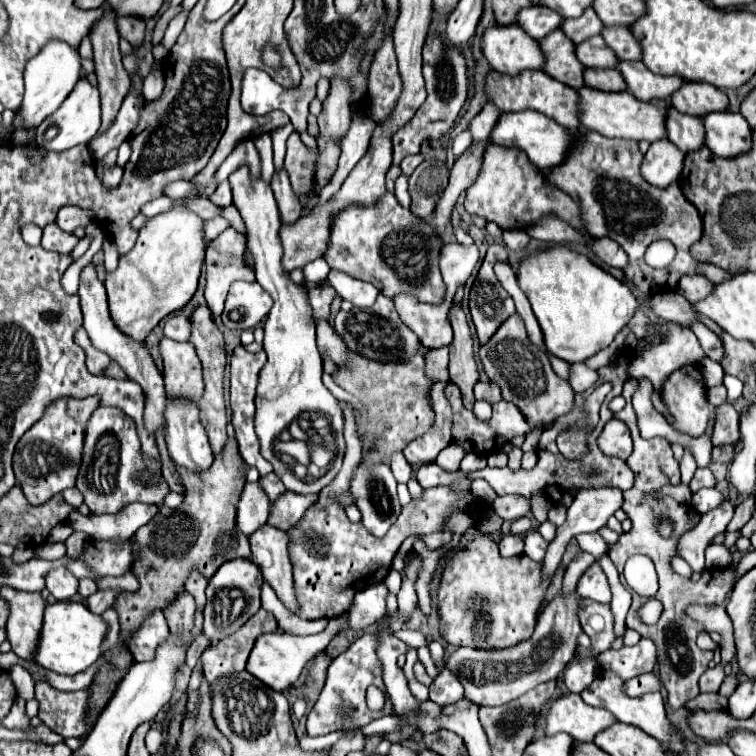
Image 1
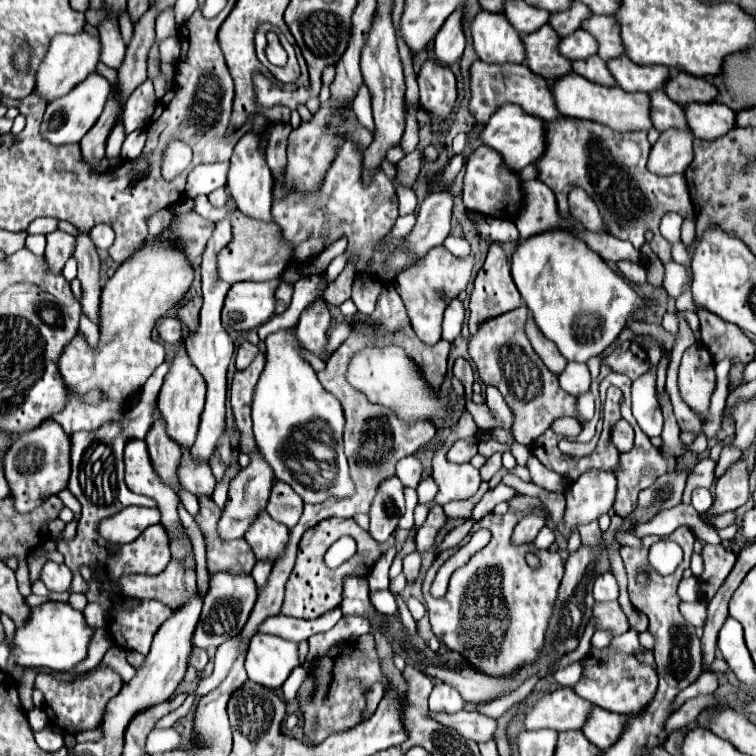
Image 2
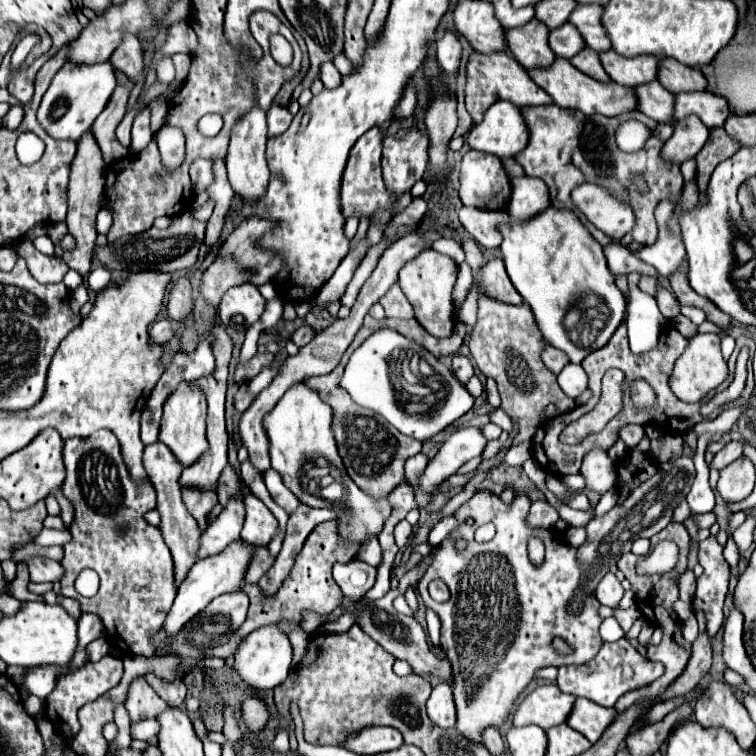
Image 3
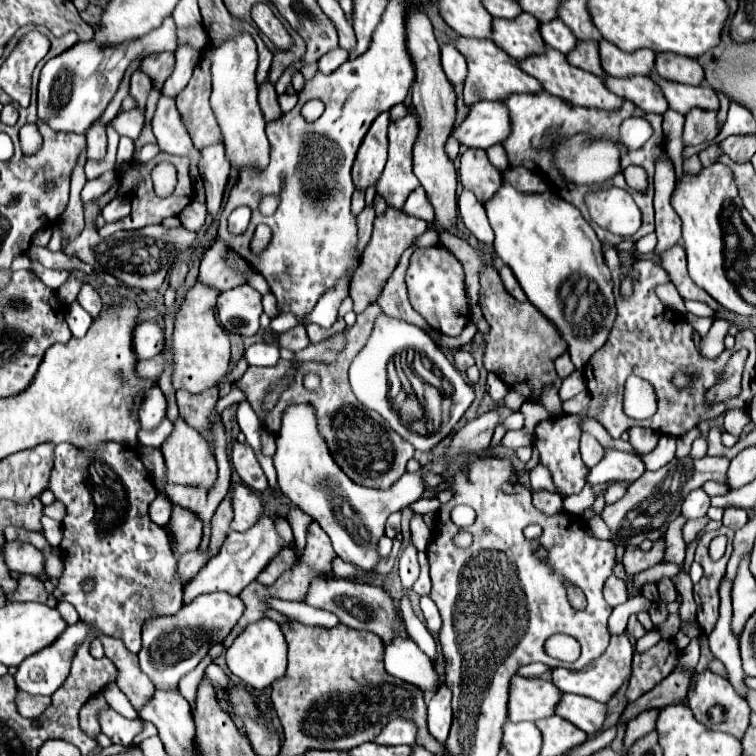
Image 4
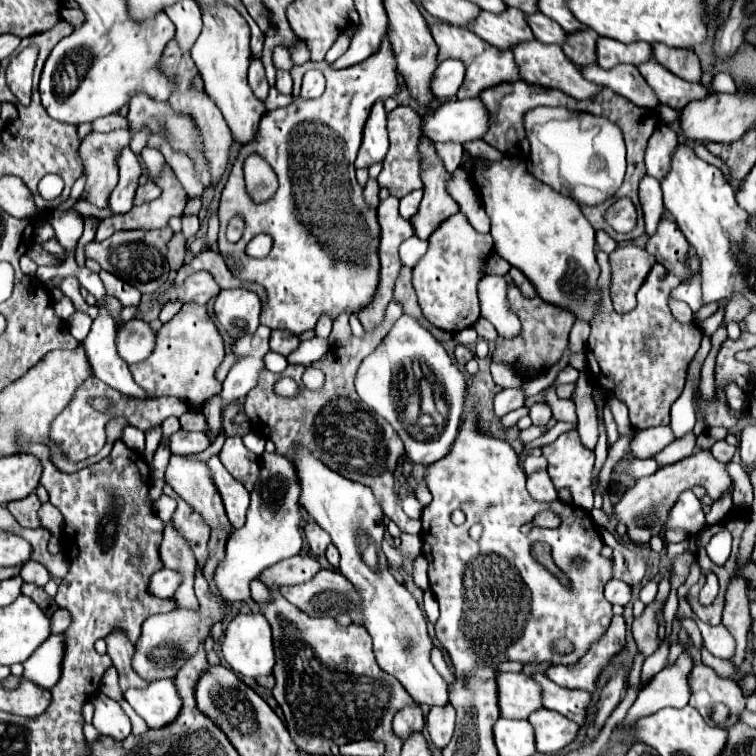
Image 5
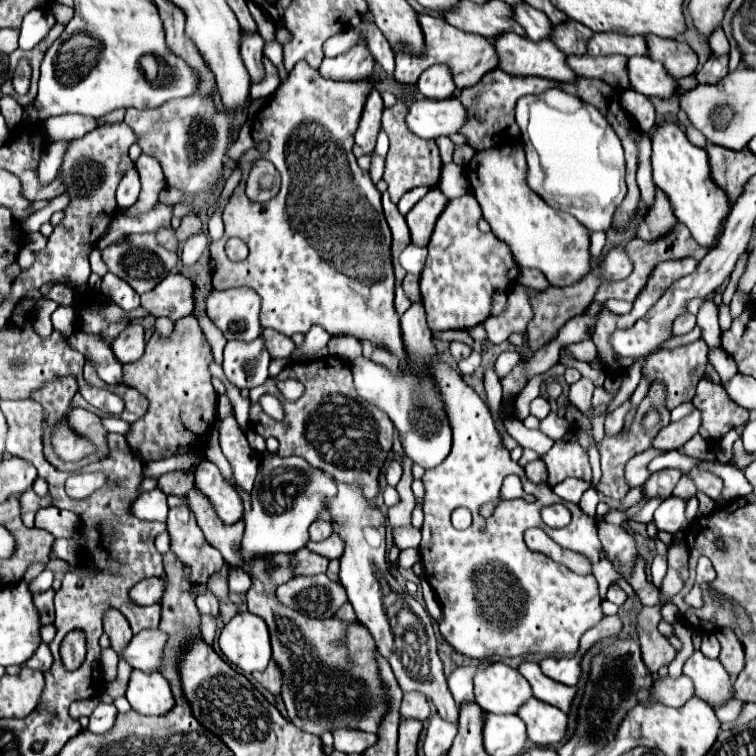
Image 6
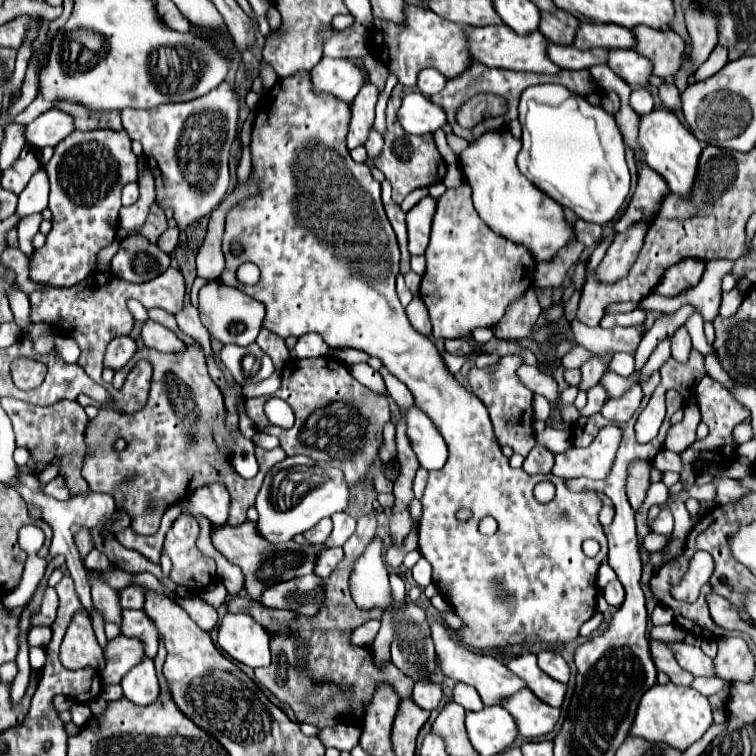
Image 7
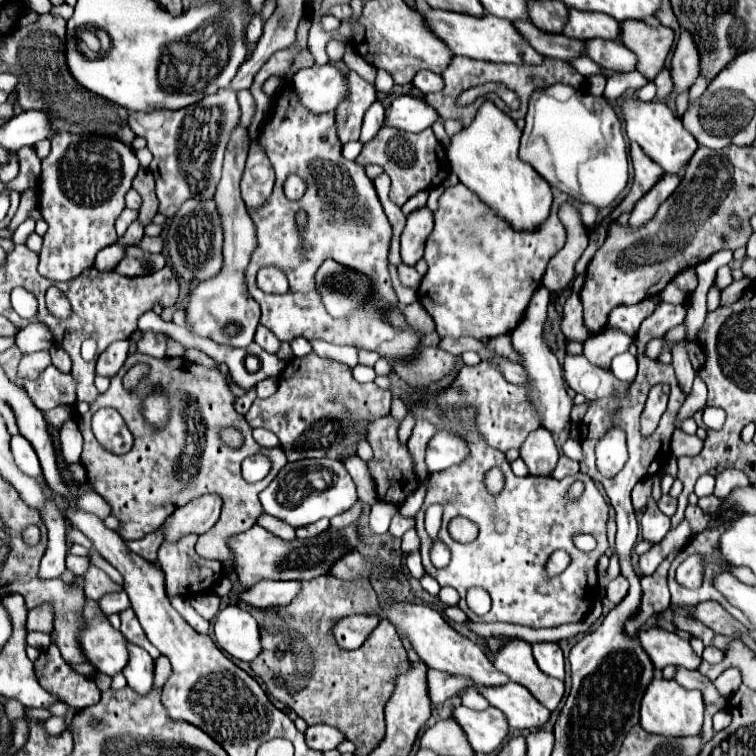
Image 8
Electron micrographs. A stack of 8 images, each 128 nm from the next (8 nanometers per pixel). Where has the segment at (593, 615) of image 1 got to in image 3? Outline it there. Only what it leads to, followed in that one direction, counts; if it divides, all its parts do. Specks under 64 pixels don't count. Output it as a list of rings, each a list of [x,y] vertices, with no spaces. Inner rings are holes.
[[[630,606],[628,610],[622,610],[622,608],[616,608],[616,610],[614,610],[614,618],[620,622],[620,626],[622,626],[624,632],[628,632],[628,630],[632,628],[632,624],[636,622],[638,616],[640,616],[638,606]]]

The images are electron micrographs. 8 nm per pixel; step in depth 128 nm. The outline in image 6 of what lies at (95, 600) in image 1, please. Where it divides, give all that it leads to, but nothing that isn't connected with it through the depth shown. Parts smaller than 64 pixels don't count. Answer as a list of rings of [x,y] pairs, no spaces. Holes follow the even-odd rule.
[[[42,642],[42,644],[36,648],[34,656],[28,660],[28,664],[26,664],[26,666],[36,668],[36,670],[40,670],[40,672],[46,672],[46,670],[52,666],[52,654],[50,654],[48,644],[44,644],[44,642]]]

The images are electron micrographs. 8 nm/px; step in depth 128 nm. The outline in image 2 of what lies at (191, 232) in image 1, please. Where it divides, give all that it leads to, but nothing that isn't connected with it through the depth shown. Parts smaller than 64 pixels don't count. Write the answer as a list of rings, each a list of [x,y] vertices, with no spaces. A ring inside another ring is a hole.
[[[148,240],[144,248],[140,248],[124,264],[120,264],[116,274],[102,288],[102,296],[100,296],[100,340],[98,340],[98,344],[90,346],[86,342],[86,338],[82,338],[82,334],[78,332],[70,340],[70,344],[64,348],[64,352],[58,360],[58,370],[62,370],[64,386],[66,386],[66,392],[68,392],[68,402],[66,402],[64,410],[52,414],[50,420],[58,422],[68,436],[74,434],[74,432],[80,432],[80,430],[92,432],[106,422],[120,422],[124,418],[126,410],[130,408],[130,400],[142,390],[146,380],[154,374],[154,370],[164,362],[164,356],[166,356],[164,346],[160,342],[154,342],[150,334],[152,334],[156,322],[172,306],[176,306],[182,300],[182,296],[186,294],[186,290],[192,284],[192,278],[194,278],[194,270],[190,266],[190,262],[184,258],[184,254],[180,254],[176,248],[172,248],[172,244],[168,240]],[[92,390],[100,392],[100,402],[88,404],[88,402],[82,400],[82,396],[92,392]]]

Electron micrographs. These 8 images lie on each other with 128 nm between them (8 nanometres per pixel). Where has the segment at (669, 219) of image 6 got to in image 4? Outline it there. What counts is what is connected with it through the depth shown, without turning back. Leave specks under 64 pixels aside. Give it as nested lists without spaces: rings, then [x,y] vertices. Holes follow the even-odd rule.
[[[674,244],[672,248],[668,248],[662,256],[660,256],[660,264],[664,266],[664,270],[668,272],[672,284],[676,286],[678,294],[682,298],[690,298],[690,300],[702,300],[708,306],[716,310],[720,310],[720,304],[716,304],[716,300],[712,300],[712,296],[708,296],[700,286],[694,284],[694,280],[688,274],[686,268],[686,252],[682,244]]]

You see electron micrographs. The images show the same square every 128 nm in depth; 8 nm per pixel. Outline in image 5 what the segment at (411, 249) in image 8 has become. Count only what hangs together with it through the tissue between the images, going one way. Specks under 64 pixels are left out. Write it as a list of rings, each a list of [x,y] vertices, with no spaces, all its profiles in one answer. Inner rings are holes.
[[[422,136],[420,140],[422,152],[422,180],[424,180],[424,198],[420,202],[418,212],[410,218],[414,232],[418,238],[428,240],[430,234],[452,214],[458,212],[456,200],[452,200],[444,188],[444,180],[448,180],[448,172],[442,160],[436,156],[432,142]]]

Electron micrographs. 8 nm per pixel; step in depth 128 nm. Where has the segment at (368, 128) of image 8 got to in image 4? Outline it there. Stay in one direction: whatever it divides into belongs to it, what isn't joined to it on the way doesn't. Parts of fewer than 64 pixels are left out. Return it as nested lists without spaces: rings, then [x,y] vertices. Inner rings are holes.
[[[366,204],[364,210],[358,214],[358,228],[360,228],[360,242],[358,242],[358,252],[362,254],[362,248],[368,244],[370,234],[372,234],[372,222],[376,218],[374,204]]]

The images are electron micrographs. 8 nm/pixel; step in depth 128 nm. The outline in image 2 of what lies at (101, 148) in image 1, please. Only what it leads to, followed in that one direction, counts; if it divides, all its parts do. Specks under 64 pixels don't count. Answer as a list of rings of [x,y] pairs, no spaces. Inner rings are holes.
[[[146,80],[144,84],[140,84],[140,88],[136,88],[136,92],[132,92],[132,96],[128,98],[126,106],[124,106],[124,128],[130,134],[136,128],[142,128],[152,112],[156,108],[156,96],[154,96],[154,86],[150,80]]]

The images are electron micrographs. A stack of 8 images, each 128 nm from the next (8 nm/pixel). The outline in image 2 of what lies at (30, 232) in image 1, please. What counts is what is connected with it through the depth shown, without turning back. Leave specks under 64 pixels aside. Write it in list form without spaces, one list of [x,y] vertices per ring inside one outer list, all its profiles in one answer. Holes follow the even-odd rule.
[[[40,234],[26,238],[26,248],[28,248],[30,252],[34,252],[36,256],[42,256],[42,254],[44,254],[44,246],[46,246],[46,238],[40,236]]]

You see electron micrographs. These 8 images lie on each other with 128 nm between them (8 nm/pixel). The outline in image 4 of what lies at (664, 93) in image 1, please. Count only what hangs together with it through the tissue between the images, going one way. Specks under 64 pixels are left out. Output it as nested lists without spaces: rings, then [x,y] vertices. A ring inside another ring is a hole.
[[[600,40],[600,60],[602,68],[608,76],[624,78],[642,74],[648,76],[654,68],[654,52],[648,48],[640,48],[636,52],[624,52],[616,44],[608,40]]]

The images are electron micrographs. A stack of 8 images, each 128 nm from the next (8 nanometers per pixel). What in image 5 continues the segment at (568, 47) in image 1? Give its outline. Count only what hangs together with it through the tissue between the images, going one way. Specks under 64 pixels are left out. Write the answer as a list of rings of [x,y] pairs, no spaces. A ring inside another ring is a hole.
[[[506,8],[500,14],[480,12],[478,18],[472,20],[470,30],[500,50],[510,50],[514,44],[534,38],[518,8]]]

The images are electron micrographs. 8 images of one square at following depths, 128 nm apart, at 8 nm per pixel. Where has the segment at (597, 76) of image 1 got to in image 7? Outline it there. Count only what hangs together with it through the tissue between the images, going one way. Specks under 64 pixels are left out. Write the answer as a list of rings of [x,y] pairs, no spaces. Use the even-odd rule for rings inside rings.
[[[560,8],[556,12],[540,14],[538,30],[546,36],[546,40],[554,44],[572,44],[576,28],[578,28],[578,20],[570,12],[564,12]]]

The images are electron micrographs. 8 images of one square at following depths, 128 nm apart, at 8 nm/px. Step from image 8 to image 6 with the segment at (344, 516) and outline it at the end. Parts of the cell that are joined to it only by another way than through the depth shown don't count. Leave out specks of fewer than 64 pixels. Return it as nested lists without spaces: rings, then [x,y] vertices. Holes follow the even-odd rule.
[[[333,532],[326,540],[320,542],[309,540],[306,548],[332,560],[342,556],[342,552],[344,552],[344,540],[340,536],[336,536],[336,533]]]

